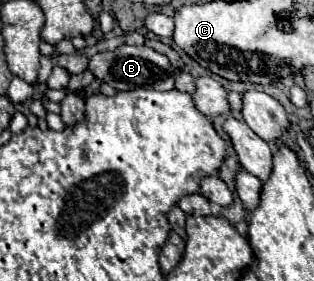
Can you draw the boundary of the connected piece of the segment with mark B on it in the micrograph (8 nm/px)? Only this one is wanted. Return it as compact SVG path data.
M120 45L116 51L96 53L90 59L88 69L94 73L94 77L106 81L108 85L116 87L118 91L128 91L128 89L170 91L170 89L174 89L174 79L180 73L176 67L172 67L168 57L164 57L162 53L156 53L154 49L148 49L146 45L140 45L140 47Z

